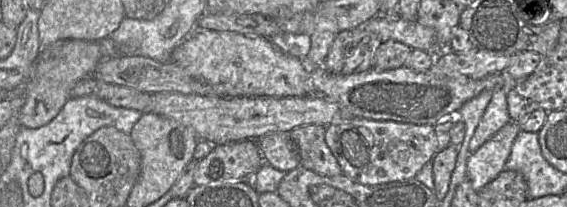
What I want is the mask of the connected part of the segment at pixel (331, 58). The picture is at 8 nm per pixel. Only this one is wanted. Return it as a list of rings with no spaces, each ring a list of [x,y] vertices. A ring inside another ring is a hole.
[[[363,25],[337,33],[327,53],[324,68],[337,75],[350,75],[372,68],[382,40]]]

